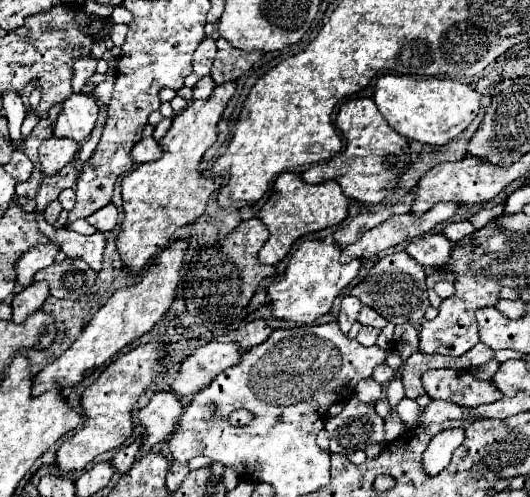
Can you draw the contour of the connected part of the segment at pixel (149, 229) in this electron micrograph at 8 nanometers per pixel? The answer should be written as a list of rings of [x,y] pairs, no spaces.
[[[228,81],[216,85],[206,101],[192,101],[188,109],[172,119],[172,127],[160,141],[164,155],[154,163],[140,165],[134,173],[122,179],[122,201],[124,201],[124,221],[116,239],[116,247],[122,263],[128,267],[130,275],[144,271],[148,261],[168,245],[170,237],[178,227],[194,223],[204,215],[210,195],[220,187],[220,179],[206,179],[198,171],[202,155],[216,141],[216,125],[230,97],[234,95],[236,83]]]

